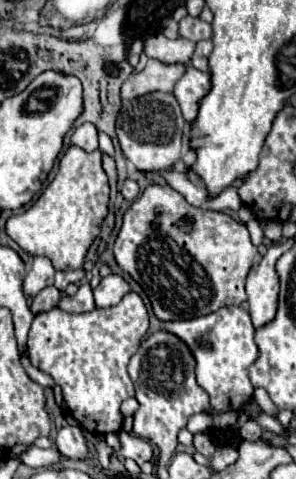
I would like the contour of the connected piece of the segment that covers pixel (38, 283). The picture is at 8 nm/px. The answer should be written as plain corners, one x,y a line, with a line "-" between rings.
34,257
34,267
28,271
22,289
26,295
34,297
36,293
40,293
44,287
54,285
54,267
46,257

